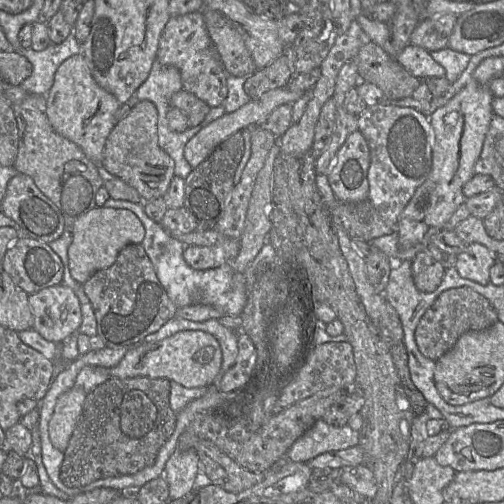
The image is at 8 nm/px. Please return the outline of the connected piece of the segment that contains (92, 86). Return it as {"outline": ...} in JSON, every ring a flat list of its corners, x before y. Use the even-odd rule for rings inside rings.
{"outline":[[82,53,69,57,58,67,54,83,46,95,46,113,53,129,77,144,85,155,98,166,101,166,105,143,116,124,115,116,120,107,121,104,116,97,94,80]]}

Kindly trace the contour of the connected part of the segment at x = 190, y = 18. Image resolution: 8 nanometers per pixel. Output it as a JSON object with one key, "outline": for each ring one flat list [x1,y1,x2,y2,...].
{"outline":[[202,11,169,18,155,60,179,69,182,89,194,94,210,108,222,106,228,93,227,73,210,38]]}

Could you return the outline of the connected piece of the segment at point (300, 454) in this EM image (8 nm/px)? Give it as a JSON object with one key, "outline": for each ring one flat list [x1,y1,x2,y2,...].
{"outline":[[318,420,287,452,288,461,307,463,317,456,359,444,359,431,349,425,335,427]]}

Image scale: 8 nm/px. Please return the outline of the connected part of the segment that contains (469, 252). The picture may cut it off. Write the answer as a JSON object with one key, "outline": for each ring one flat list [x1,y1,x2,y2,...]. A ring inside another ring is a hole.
{"outline":[[471,243,457,255,455,267,461,277,486,285,490,282,490,268,495,260,495,255,487,247]]}

